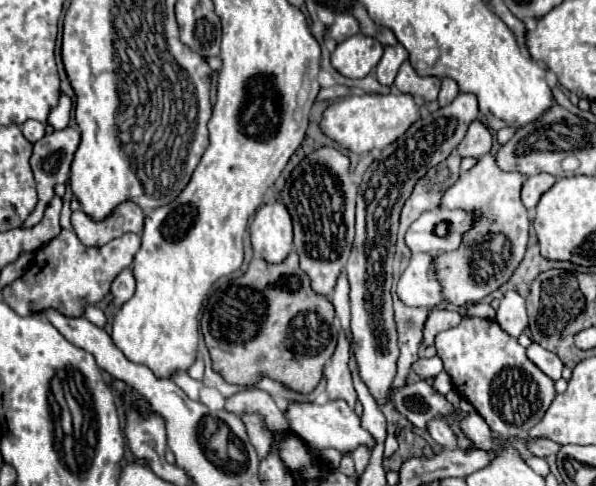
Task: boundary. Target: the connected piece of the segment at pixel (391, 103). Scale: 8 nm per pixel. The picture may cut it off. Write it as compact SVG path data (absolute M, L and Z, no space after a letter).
M388 93L388 95L350 95L342 101L330 105L324 111L324 117L320 121L322 131L338 141L344 149L354 151L358 155L368 153L372 149L384 149L386 145L394 143L398 137L402 137L410 125L414 125L420 117L420 103L414 95L406 93Z

